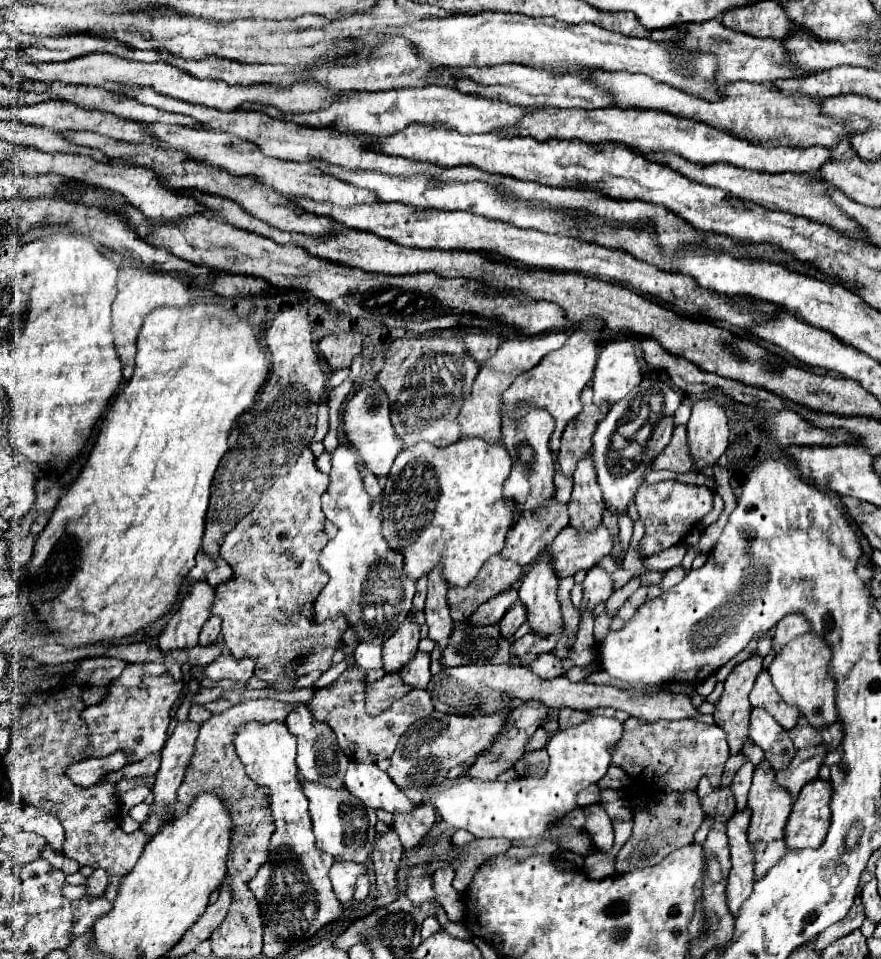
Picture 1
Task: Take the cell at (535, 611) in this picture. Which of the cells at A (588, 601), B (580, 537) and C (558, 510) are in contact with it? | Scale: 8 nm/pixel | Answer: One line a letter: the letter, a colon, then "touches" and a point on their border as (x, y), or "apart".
A: apart
B: touches (552, 566)
C: touches (536, 559)

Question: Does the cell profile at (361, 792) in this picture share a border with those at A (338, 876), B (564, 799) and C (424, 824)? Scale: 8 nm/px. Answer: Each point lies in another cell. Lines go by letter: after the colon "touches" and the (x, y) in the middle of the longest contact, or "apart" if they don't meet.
A: apart
B: touches (409, 798)
C: touches (407, 812)

